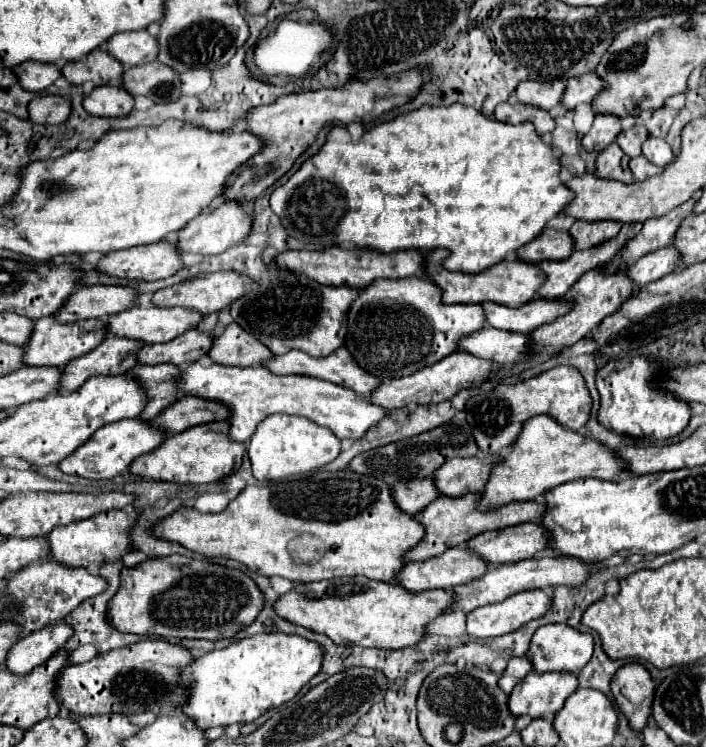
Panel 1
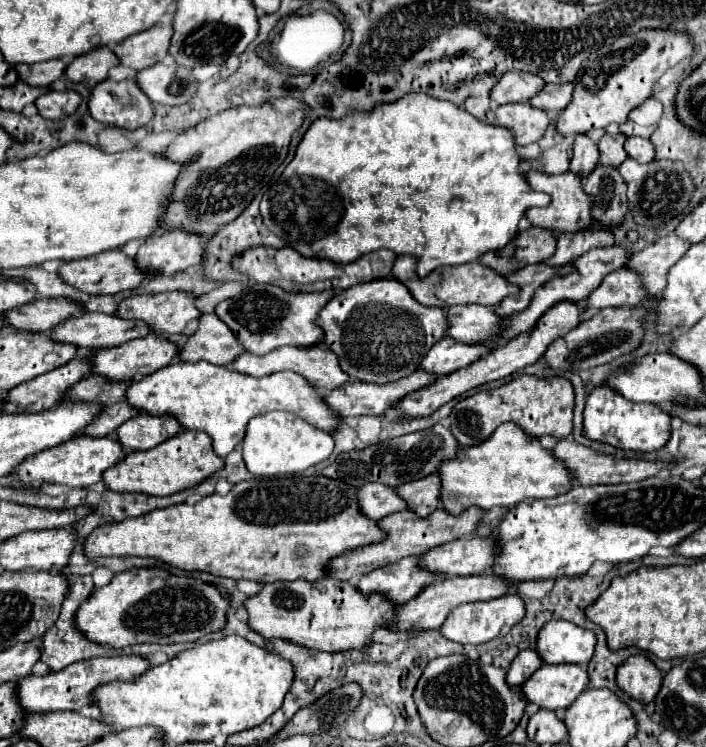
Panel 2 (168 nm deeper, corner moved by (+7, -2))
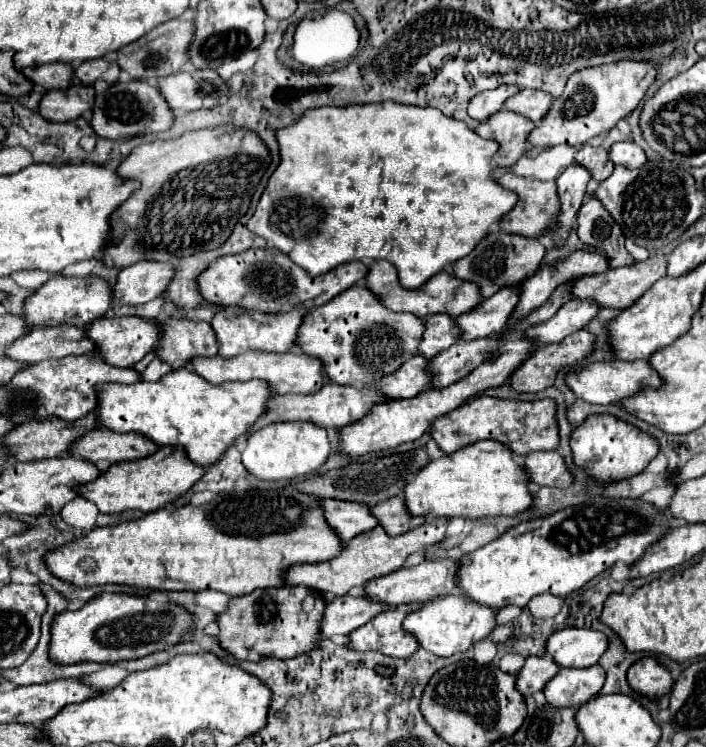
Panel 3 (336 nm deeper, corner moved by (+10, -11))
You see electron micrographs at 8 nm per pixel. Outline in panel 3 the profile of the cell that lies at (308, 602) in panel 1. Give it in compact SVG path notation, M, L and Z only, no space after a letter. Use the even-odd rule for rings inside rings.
M269 587L231 599L227 609L215 619L219 625L219 645L239 661L259 661L265 657L291 659L317 647L319 623L323 617L325 601L319 591L309 587Z

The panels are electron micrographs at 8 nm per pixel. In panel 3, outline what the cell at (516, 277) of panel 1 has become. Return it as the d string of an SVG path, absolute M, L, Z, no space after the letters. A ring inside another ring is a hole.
M373 261L369 265L369 275L365 277L365 287L373 295L377 295L389 311L407 311L407 313L413 313L421 319L435 315L435 313L447 313L451 317L457 317L457 315L467 313L473 307L477 307L477 303L481 303L481 293L479 293L479 287L475 283L465 283L447 271L433 275L433 279L429 279L419 289L413 289L413 291L401 289L395 267L391 263L385 263L385 261Z

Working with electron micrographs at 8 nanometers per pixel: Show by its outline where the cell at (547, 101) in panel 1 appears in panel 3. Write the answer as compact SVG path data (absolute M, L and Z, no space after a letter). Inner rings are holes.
M501 85L493 91L483 91L479 95L475 95L471 101L469 101L469 107L467 107L467 113L469 117L473 117L475 121L485 121L489 115L497 113L505 99L509 99L511 95L515 95L519 91L517 85Z

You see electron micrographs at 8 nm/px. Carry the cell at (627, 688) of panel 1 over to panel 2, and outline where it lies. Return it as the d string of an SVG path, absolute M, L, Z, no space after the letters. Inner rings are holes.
M642 654L630 656L616 670L618 688L640 704L648 704L654 700L656 692L660 690L660 680L662 674L658 672L658 668Z

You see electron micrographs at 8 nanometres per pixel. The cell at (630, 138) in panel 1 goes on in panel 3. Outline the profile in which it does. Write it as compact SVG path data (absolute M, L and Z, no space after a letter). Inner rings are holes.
M583 145L575 155L575 163L585 167L595 181L605 181L613 173L613 163L609 161L607 151L603 147Z

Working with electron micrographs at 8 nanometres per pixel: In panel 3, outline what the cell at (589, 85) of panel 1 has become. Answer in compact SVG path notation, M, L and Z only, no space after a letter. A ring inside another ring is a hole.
M521 89L519 95L509 97L503 107L509 111L515 111L515 113L531 119L535 125L539 125L551 107L551 95L545 91Z

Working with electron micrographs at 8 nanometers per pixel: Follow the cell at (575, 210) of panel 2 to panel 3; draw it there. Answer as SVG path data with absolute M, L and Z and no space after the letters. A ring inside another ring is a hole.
M505 173L503 177L497 179L505 189L515 191L515 195L519 197L517 205L501 217L499 227L505 233L515 233L515 235L523 235L523 237L539 237L545 229L553 227L559 215L559 197L557 197L557 187L555 181L539 181L533 177L519 177L513 173Z

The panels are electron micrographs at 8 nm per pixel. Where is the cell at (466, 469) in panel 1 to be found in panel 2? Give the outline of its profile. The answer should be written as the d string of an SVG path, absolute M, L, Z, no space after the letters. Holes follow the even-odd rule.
M430 474L416 482L408 482L398 488L398 494L408 502L408 508L418 516L428 516L440 506L440 474Z

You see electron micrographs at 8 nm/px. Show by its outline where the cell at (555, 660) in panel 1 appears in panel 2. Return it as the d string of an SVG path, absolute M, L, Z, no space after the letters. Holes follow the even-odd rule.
M566 620L548 622L536 642L536 652L544 664L588 664L596 646L592 630L584 630Z

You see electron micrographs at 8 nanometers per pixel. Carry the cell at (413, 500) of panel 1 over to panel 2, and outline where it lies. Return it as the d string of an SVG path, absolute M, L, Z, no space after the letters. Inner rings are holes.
M364 484L358 490L358 498L360 498L360 510L374 520L382 520L388 514L394 512L402 512L404 508L404 498L400 498L396 494L396 490L392 490L390 486L380 486L380 484Z

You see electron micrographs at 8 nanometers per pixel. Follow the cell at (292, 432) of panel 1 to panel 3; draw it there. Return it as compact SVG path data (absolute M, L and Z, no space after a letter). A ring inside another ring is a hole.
M281 421L271 423L247 437L247 447L243 451L243 465L257 479L265 481L293 479L319 469L329 457L329 453L331 445L327 439L327 431L323 427L305 421Z

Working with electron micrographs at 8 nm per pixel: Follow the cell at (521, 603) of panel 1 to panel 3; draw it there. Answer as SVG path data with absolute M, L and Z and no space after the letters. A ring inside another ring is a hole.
M443 595L423 603L421 609L409 613L403 621L403 629L411 633L417 643L437 655L437 657L451 657L455 653L467 651L477 641L485 639L495 627L495 611L491 607L477 607L477 603L469 603L459 595Z

